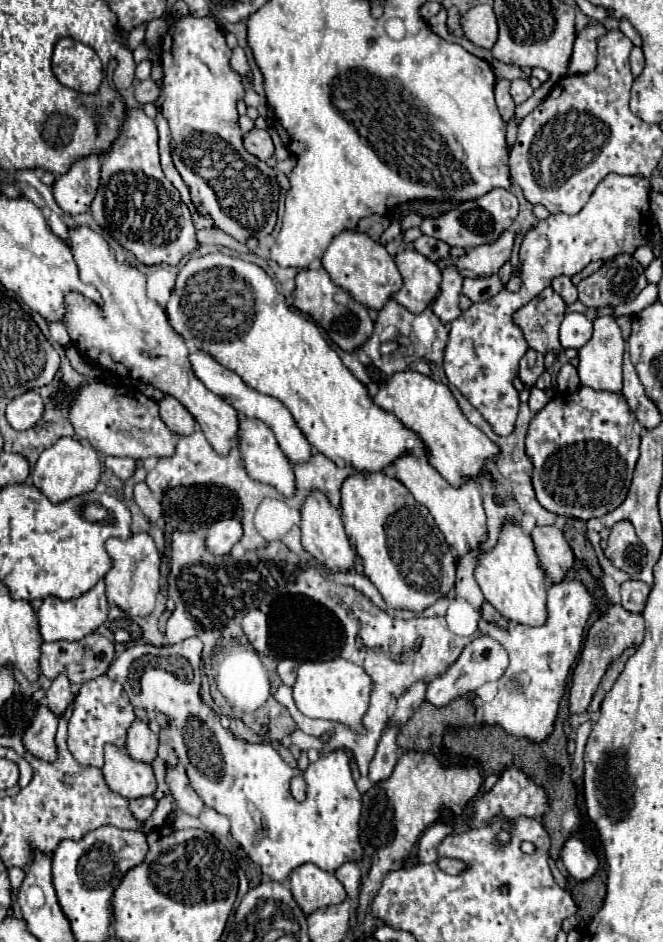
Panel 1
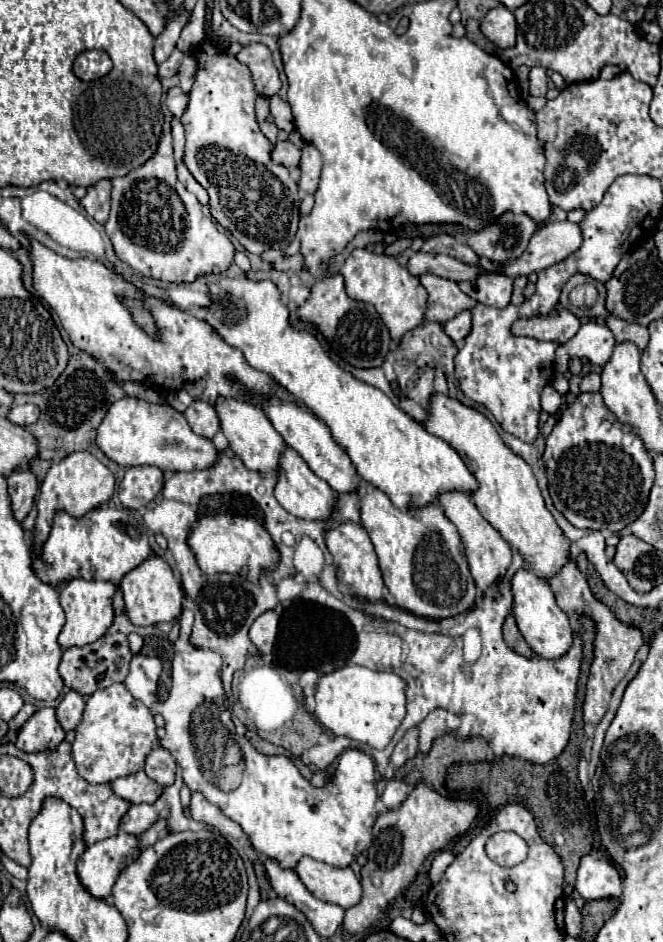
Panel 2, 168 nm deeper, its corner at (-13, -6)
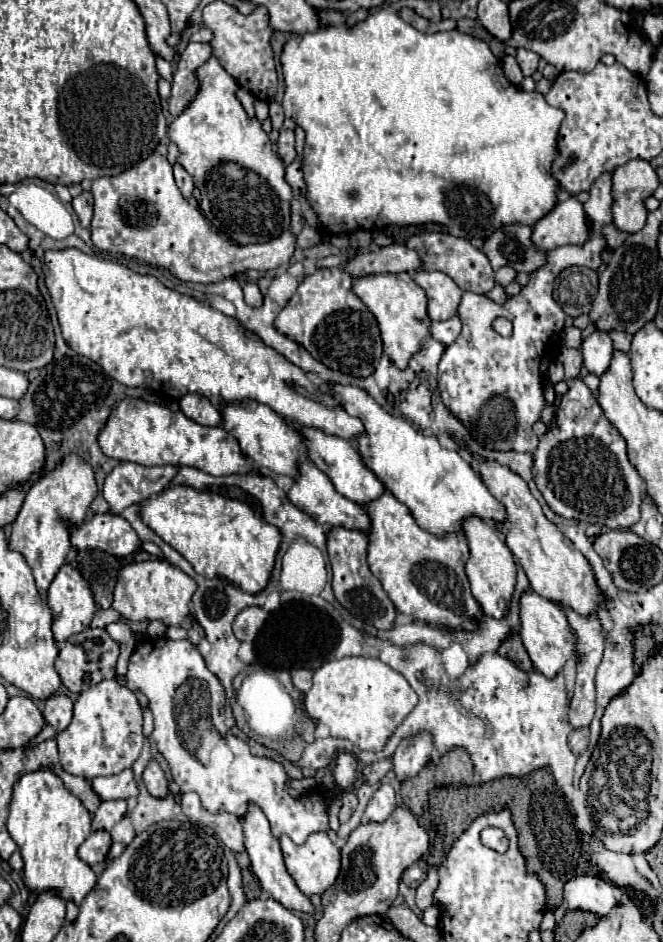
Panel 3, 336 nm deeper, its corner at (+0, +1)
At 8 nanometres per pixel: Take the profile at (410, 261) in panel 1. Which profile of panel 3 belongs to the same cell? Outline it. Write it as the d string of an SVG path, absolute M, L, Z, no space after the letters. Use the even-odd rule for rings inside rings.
M416 272L414 282L426 290L430 320L448 320L456 316L462 290L444 272Z

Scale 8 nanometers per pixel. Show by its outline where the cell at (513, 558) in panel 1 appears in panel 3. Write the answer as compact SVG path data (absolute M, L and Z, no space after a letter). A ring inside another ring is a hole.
M524 592L520 598L520 620L520 638L534 662L534 668L542 672L546 678L554 678L558 672L562 672L568 660L578 660L574 630L570 628L566 614L554 602L538 596L536 592Z

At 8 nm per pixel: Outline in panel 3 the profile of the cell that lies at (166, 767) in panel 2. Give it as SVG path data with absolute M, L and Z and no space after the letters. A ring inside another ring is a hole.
M150 762L148 768L144 770L142 774L142 780L148 788L148 792L154 796L154 798L166 798L168 796L168 780L162 772L162 768L158 766L158 762Z

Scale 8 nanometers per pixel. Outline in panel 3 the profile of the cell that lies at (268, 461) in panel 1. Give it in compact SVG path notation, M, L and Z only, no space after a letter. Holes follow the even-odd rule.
M300 460L300 476L294 478L294 486L288 492L288 498L294 506L298 506L300 510L304 510L306 514L310 514L316 522L320 524L332 524L332 526L342 526L342 528L350 528L350 530L360 530L360 532L370 532L372 524L370 524L370 516L366 512L364 506L348 500L346 496L342 496L340 492L336 492L334 484L330 482L330 478L318 470L310 460Z

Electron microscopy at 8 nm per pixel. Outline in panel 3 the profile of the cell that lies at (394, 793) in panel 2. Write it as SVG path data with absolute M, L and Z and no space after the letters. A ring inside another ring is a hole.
M380 786L372 800L366 806L366 820L368 822L382 822L394 812L394 788L392 786Z

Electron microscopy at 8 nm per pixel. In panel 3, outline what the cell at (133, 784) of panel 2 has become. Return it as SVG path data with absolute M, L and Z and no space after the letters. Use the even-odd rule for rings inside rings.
M122 770L120 774L114 774L108 778L98 776L98 778L92 778L90 784L100 800L118 800L118 798L128 800L138 796L138 786L132 770Z

